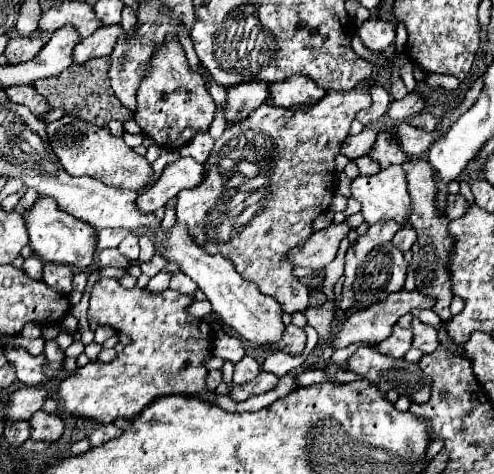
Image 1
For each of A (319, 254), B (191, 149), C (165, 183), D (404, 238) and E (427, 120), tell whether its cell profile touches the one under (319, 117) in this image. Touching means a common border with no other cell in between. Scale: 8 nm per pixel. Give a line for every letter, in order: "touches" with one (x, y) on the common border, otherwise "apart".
A: touches (297, 248)
B: touches (211, 152)
C: touches (196, 185)
D: apart
E: apart

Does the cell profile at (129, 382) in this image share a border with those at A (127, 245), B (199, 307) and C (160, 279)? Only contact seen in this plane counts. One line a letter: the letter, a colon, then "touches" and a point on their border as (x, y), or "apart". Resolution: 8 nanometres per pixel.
A: apart
B: touches (190, 314)
C: touches (156, 292)

